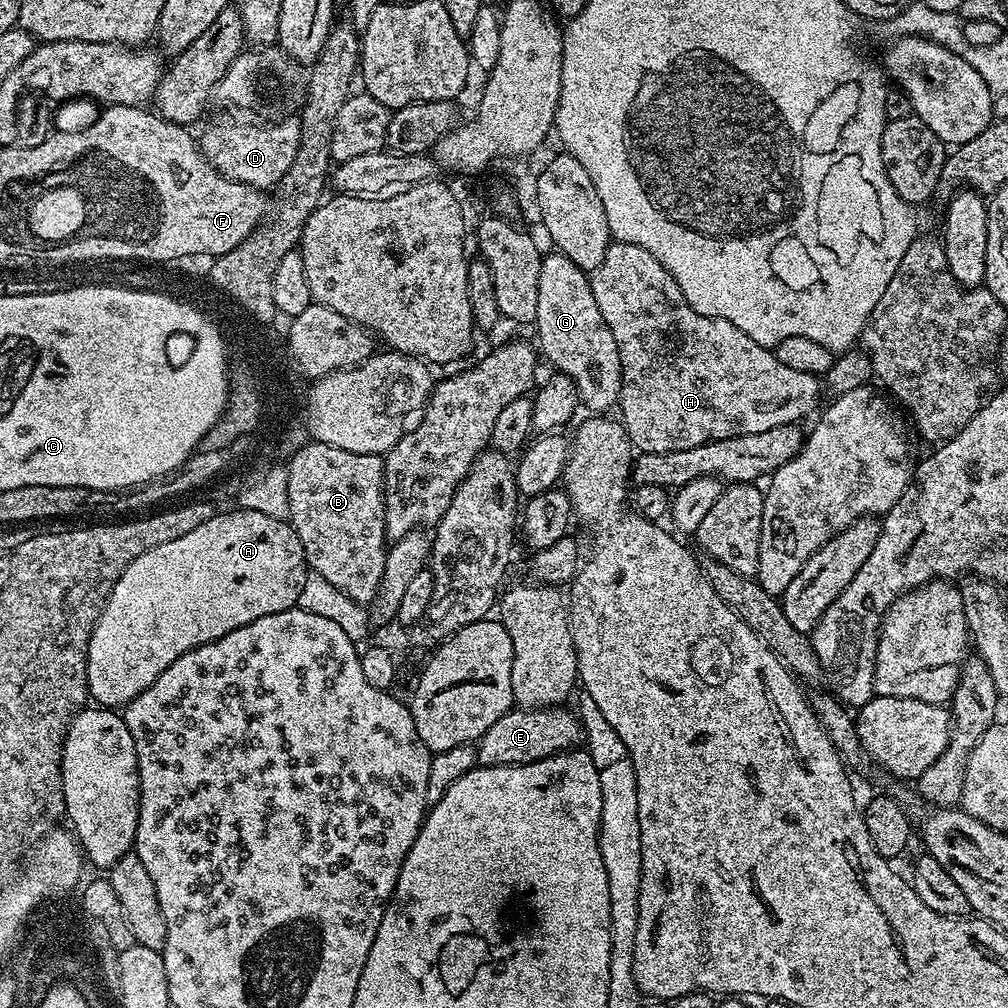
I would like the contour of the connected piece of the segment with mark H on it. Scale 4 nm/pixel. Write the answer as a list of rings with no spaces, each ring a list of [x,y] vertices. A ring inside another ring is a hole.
[[[618,240],[609,244],[606,258],[602,258],[602,266],[598,266],[590,273],[590,279],[594,290],[594,302],[598,302],[598,310],[602,310],[602,318],[606,318],[606,326],[610,326],[610,334],[614,334],[614,342],[618,342],[621,370],[618,419],[626,430],[628,441],[632,443],[637,453],[666,454],[674,450],[690,450],[694,446],[702,446],[706,442],[714,442],[722,438],[734,438],[742,434],[762,434],[762,430],[774,430],[774,426],[803,421],[803,416],[817,411],[816,403],[820,400],[820,392],[822,393],[822,384],[817,377],[802,374],[798,370],[790,370],[790,366],[782,366],[782,362],[778,362],[771,347],[754,342],[754,338],[738,330],[734,322],[726,322],[717,316],[698,314],[698,310],[688,305],[678,282],[674,282],[674,278],[662,266],[662,262],[654,258],[652,250],[642,250],[640,243],[628,244],[625,240]]]

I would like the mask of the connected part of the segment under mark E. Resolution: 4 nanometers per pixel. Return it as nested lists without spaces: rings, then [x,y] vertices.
[[[564,706],[546,708],[513,707],[511,712],[502,714],[486,734],[482,734],[476,745],[476,763],[482,768],[518,766],[539,760],[550,760],[561,752],[575,749],[582,740],[582,729],[577,713],[567,712]]]

